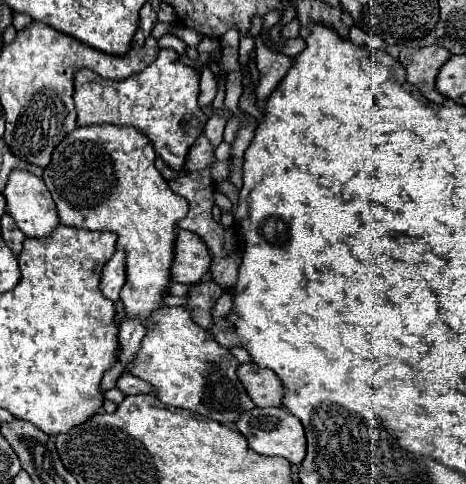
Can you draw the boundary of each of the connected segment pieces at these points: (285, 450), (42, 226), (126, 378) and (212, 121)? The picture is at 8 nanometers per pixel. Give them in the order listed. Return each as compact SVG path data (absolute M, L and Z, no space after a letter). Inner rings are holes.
M254 408L252 412L244 412L236 422L236 430L248 438L248 444L254 452L262 456L282 456L292 464L300 464L306 452L304 428L296 416L288 414L286 408Z
M14 170L8 176L6 188L4 188L4 198L6 198L6 210L8 214L14 218L16 226L28 236L28 238L44 238L50 236L52 230L60 224L58 220L58 212L56 212L56 204L44 184L42 178L24 172L24 170Z
M122 374L122 376L118 378L116 386L118 386L124 394L156 394L156 388L154 388L150 382L142 380L142 378L138 378L138 376L132 376L132 374Z
M210 108L210 110L208 110L208 122L206 122L204 127L204 135L210 138L210 142L214 144L214 149L224 140L224 138L222 138L224 126L226 126L226 120Z

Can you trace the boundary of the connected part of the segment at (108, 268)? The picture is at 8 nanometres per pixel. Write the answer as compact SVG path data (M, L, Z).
M116 250L116 254L110 258L110 262L104 266L104 272L102 272L104 296L118 302L124 282L126 282L126 252Z

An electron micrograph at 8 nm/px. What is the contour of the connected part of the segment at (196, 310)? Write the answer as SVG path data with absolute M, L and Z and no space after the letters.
M198 282L190 294L188 294L188 308L192 308L192 316L194 320L204 326L204 328L212 328L214 320L212 320L212 308L216 304L216 300L220 298L222 290L216 282Z

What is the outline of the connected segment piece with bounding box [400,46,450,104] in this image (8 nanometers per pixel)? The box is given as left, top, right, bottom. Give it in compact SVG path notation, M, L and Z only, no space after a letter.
M426 46L414 50L414 54L402 54L400 62L406 68L406 80L416 84L422 94L436 104L444 104L448 98L436 90L436 76L440 66L450 58L450 52L440 46Z

